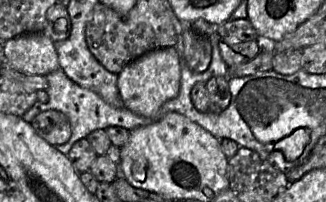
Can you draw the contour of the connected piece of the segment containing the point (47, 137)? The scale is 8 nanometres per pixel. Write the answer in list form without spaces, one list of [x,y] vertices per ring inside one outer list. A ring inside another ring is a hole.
[[[57,110],[37,114],[30,124],[36,134],[52,146],[66,143],[71,136],[69,119]]]

